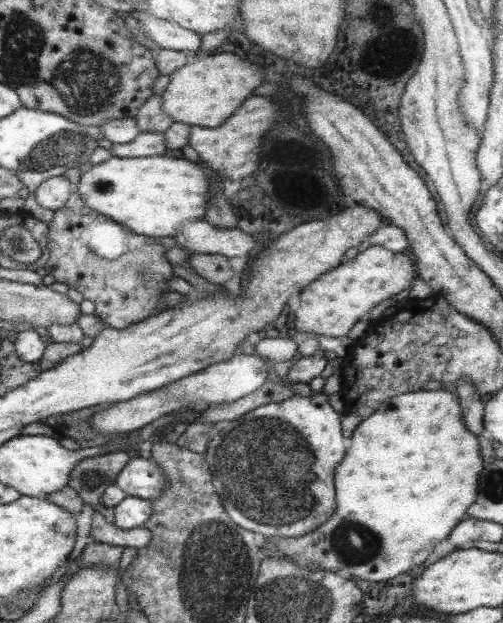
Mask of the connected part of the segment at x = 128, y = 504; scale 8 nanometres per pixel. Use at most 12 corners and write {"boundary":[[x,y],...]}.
{"boundary":[[126,495],[111,508],[122,530],[142,526],[150,501]]}

